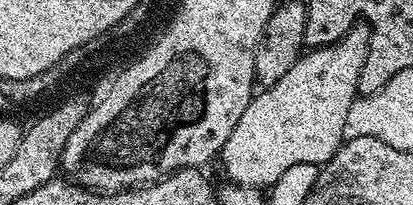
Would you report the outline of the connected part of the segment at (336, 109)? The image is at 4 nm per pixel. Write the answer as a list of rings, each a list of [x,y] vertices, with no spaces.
[[[361,21],[353,23],[334,43],[327,47],[315,47],[298,56],[296,65],[280,77],[270,87],[262,87],[251,98],[248,109],[240,121],[236,121],[236,129],[232,129],[232,137],[224,141],[220,164],[226,170],[226,179],[245,187],[269,189],[276,180],[292,165],[308,165],[327,163],[336,154],[344,142],[344,121],[348,121],[348,109],[352,109],[358,98],[358,82],[362,71],[366,68],[366,58],[370,52],[370,27]]]

